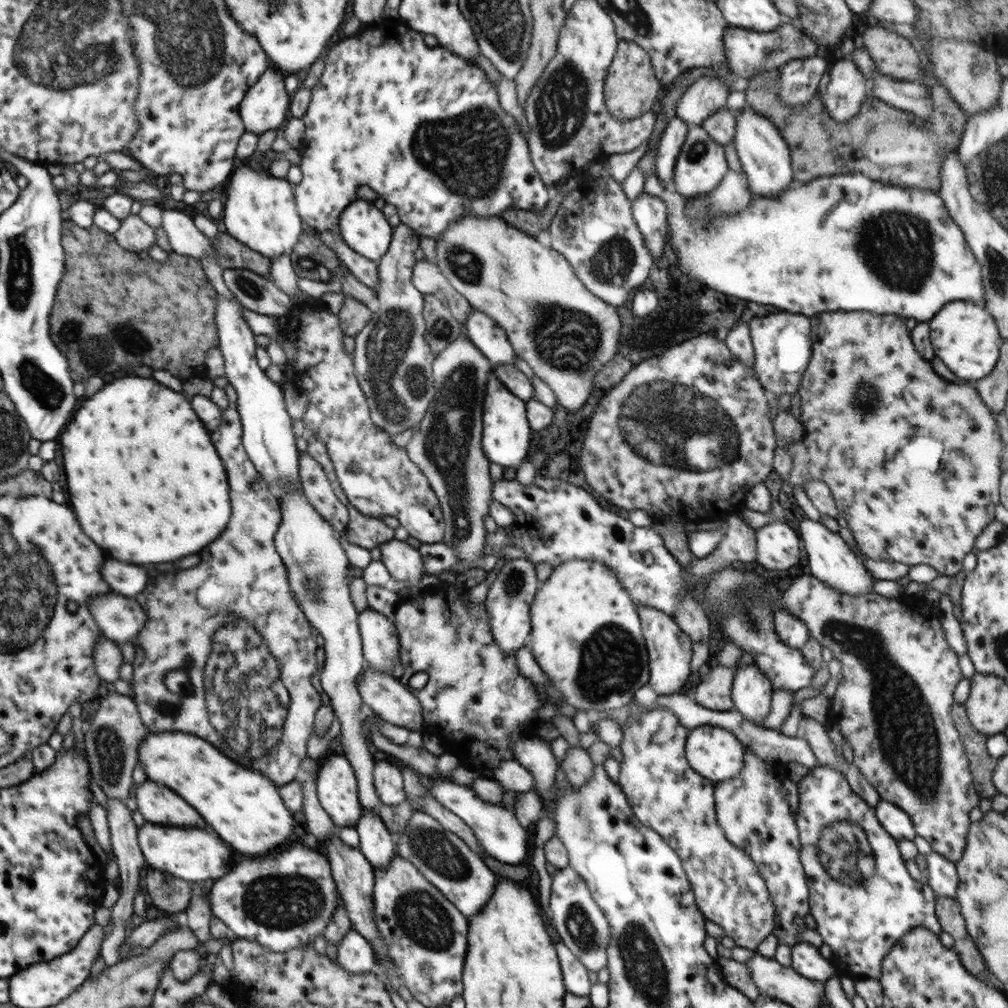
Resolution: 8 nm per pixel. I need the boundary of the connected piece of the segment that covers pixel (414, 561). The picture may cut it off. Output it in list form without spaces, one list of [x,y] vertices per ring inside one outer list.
[[[395,538],[379,545],[379,548],[381,561],[391,574],[393,582],[414,582],[422,579],[425,568],[419,549]]]

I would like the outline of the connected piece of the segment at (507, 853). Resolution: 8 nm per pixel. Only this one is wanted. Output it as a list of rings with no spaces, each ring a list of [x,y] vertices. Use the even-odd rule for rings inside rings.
[[[431,780],[428,791],[444,808],[462,819],[474,831],[480,846],[496,860],[506,864],[520,864],[529,856],[530,836],[526,824],[513,811],[478,798],[470,787],[454,784],[452,780]]]

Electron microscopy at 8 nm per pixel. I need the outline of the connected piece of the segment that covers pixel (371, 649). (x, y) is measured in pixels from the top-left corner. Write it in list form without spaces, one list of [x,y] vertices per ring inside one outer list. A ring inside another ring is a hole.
[[[370,607],[359,613],[364,660],[369,668],[392,673],[399,664],[399,635],[392,618]]]

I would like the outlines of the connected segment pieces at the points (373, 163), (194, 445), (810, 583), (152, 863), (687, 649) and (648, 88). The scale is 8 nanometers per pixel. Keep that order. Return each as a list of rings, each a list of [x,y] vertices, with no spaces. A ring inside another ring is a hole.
[[[365,25],[352,37],[347,37],[336,45],[332,44],[326,51],[322,76],[318,79],[316,86],[311,88],[310,105],[302,118],[306,125],[302,139],[303,148],[300,153],[302,161],[299,166],[303,179],[293,187],[298,214],[303,222],[306,222],[312,229],[319,232],[337,230],[342,211],[357,199],[357,190],[362,184],[372,188],[378,197],[396,207],[401,224],[409,226],[419,236],[429,236],[436,241],[441,238],[442,233],[451,222],[469,213],[476,216],[500,216],[509,208],[541,213],[550,202],[552,193],[542,182],[541,176],[533,165],[527,139],[521,133],[514,117],[506,113],[500,106],[497,88],[486,77],[484,70],[476,63],[466,61],[448,49],[440,46],[432,48],[426,46],[423,36],[408,26],[400,25],[396,30],[384,33],[378,32],[376,25]]]
[[[120,378],[106,384],[78,408],[74,424],[59,440],[64,454],[64,472],[70,488],[70,502],[82,520],[82,528],[106,553],[122,562],[156,564],[180,560],[208,546],[230,520],[228,482],[222,460],[216,454],[210,434],[192,410],[189,396],[164,388],[150,378]]]
[[[814,575],[794,580],[782,598],[771,604],[772,615],[779,608],[797,616],[808,627],[811,636],[829,648],[833,658],[842,664],[842,677],[832,697],[828,717],[829,724],[836,724],[838,732],[855,751],[853,764],[879,792],[881,800],[896,804],[912,819],[917,836],[926,839],[934,852],[950,862],[958,862],[967,843],[971,810],[979,806],[982,798],[974,786],[969,760],[951,717],[955,703],[953,692],[963,678],[958,654],[946,644],[943,627],[938,634],[930,626],[931,616],[936,614],[928,606],[908,606],[900,599],[886,599],[877,593],[852,597],[829,588]]]
[[[145,821],[138,829],[138,842],[145,861],[153,870],[169,872],[182,880],[202,883],[208,878],[215,881],[228,875],[234,864],[228,864],[230,850],[222,844],[220,838],[210,836],[204,830],[194,828],[172,828],[166,825],[152,824]]]
[[[638,604],[636,607],[641,620],[645,645],[649,653],[649,684],[652,690],[659,696],[680,692],[681,688],[693,681],[694,677],[690,671],[693,643],[691,638],[687,636],[669,614],[645,604]]]
[[[621,40],[603,85],[608,113],[622,121],[636,120],[656,108],[657,98],[664,88],[664,84],[655,75],[650,55],[646,50],[634,42]]]

